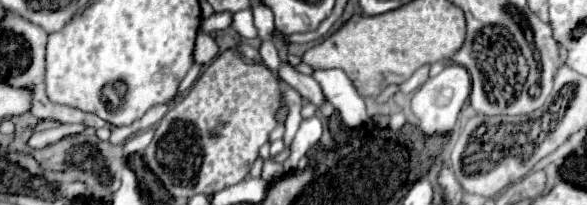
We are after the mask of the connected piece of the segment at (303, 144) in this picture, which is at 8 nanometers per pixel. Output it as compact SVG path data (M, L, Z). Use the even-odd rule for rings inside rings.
M312 117L308 121L302 121L302 125L300 125L300 129L298 129L294 141L292 141L292 147L290 147L292 149L292 155L286 161L286 169L294 169L296 163L298 163L298 159L302 155L306 155L306 151L314 143L318 143L320 135L322 135L322 123L320 123L318 117Z

